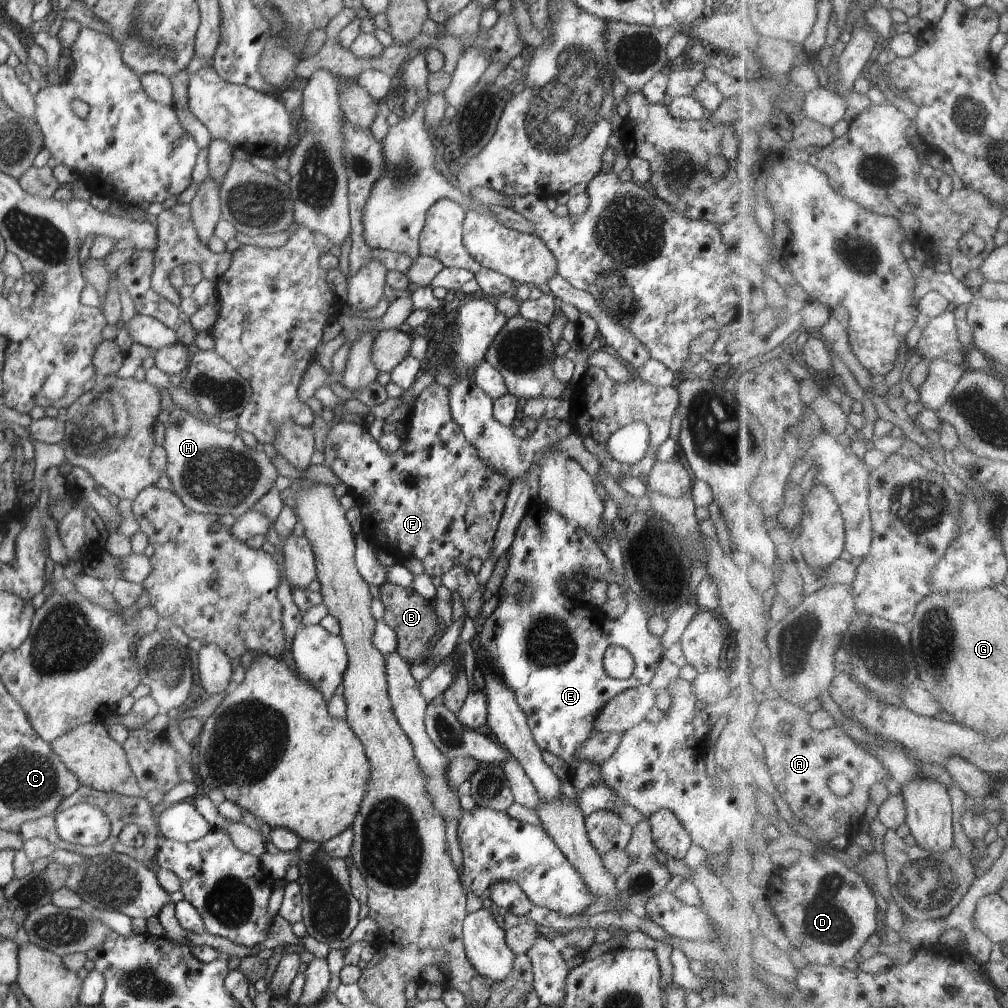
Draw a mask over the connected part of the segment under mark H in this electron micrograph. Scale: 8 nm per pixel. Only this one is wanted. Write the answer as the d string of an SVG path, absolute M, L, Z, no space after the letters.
M179 406L169 414L165 423L165 440L163 446L167 452L167 462L164 472L172 483L172 490L180 500L191 510L203 515L223 516L232 514L239 517L250 511L260 497L270 492L275 486L276 478L280 476L271 458L261 447L250 448L242 441L239 432L227 432L217 425L208 423L200 416L190 415Z

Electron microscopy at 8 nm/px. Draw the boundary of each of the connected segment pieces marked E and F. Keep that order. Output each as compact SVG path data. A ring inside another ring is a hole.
M548 509L544 516L526 514L520 521L509 548L509 565L498 592L499 607L494 609L478 632L481 642L479 647L485 652L485 659L487 652L488 666L503 678L506 686L514 693L518 706L526 715L529 729L538 748L541 751L548 750L550 754L562 758L568 764L572 776L571 783L576 790L574 801L585 817L599 810L618 815L626 804L622 796L604 782L601 766L585 761L577 755L578 747L582 746L594 732L596 715L600 708L622 691L648 685L654 678L654 670L665 652L662 639L648 630L649 616L643 611L631 589L623 595L627 600L626 610L616 619L588 616L586 610L574 608L574 604L558 590L558 586L565 587L565 580L570 577L579 580L578 570L590 580L595 578L596 581L607 580L609 583L621 584L620 577L611 571L611 564L600 547L586 531L567 521L555 510ZM526 587L532 591L528 601L521 598ZM610 645L624 647L633 656L635 669L630 678L613 679L604 670L603 656Z
M435 380L418 391L407 425L406 439L392 454L382 452L364 423L339 421L326 433L325 464L348 486L348 492L360 508L364 537L378 550L418 558L424 565L424 572L431 577L441 577L454 565L466 565L471 558L489 559L511 480L493 471L464 436L452 418L448 388L442 383Z

